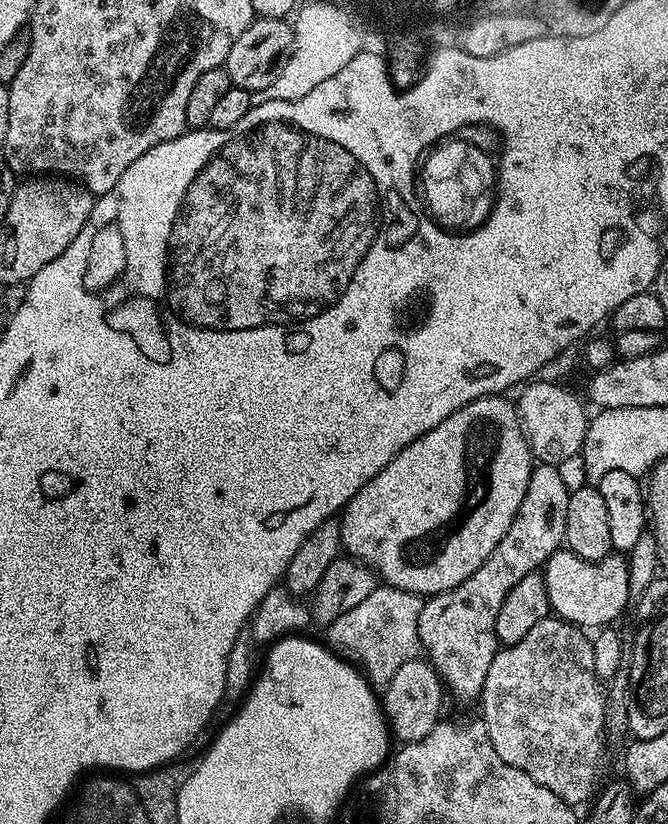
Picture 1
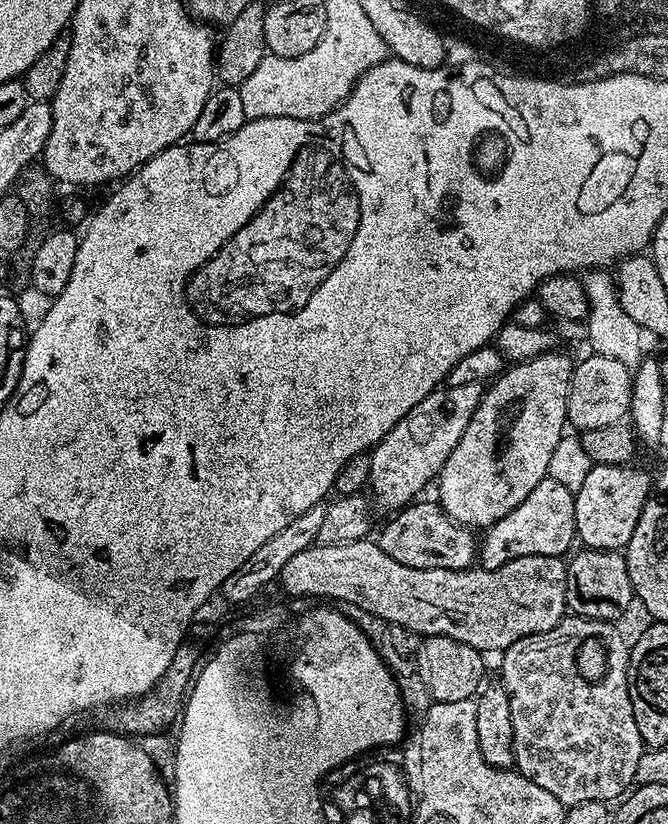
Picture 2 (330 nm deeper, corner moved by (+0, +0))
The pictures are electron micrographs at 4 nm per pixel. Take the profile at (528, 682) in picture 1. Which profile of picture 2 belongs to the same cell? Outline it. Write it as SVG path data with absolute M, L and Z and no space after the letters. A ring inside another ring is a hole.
M568 614L558 622L558 626L545 632L530 634L526 638L518 638L518 642L514 642L502 652L504 661L500 664L501 673L499 672L499 675L503 679L506 694L510 698L510 722L514 722L512 749L516 759L515 771L519 772L521 776L525 776L530 782L534 782L534 786L542 786L542 790L554 794L554 798L558 798L558 802L562 802L565 806L586 804L595 800L613 802L612 800L617 799L616 801L619 801L633 787L638 770L638 758L642 758L642 754L646 750L642 734L638 734L638 722L634 722L634 710L628 693L628 653L630 648L627 643L624 645L624 640L620 637L620 632L616 627L615 623L607 620L591 620L585 616ZM590 646L595 648L600 658L600 666L594 674L590 674L584 668L584 654Z

